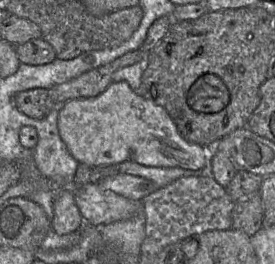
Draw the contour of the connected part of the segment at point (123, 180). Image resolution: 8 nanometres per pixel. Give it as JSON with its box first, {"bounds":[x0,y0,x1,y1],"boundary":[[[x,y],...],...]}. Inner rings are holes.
{"bounds":[98,173,160,200],"boundary":[[[116,173],[98,182],[104,189],[131,200],[142,200],[144,197],[160,189],[158,185],[145,178]]]}

